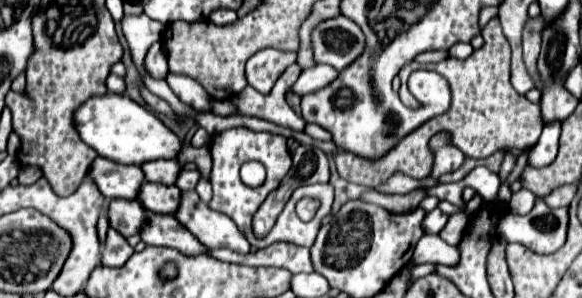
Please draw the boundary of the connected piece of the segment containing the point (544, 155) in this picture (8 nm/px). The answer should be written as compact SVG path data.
M549 123L547 127L543 127L543 133L541 133L539 141L529 149L527 163L531 163L531 167L545 167L555 159L559 133L561 133L559 123Z

